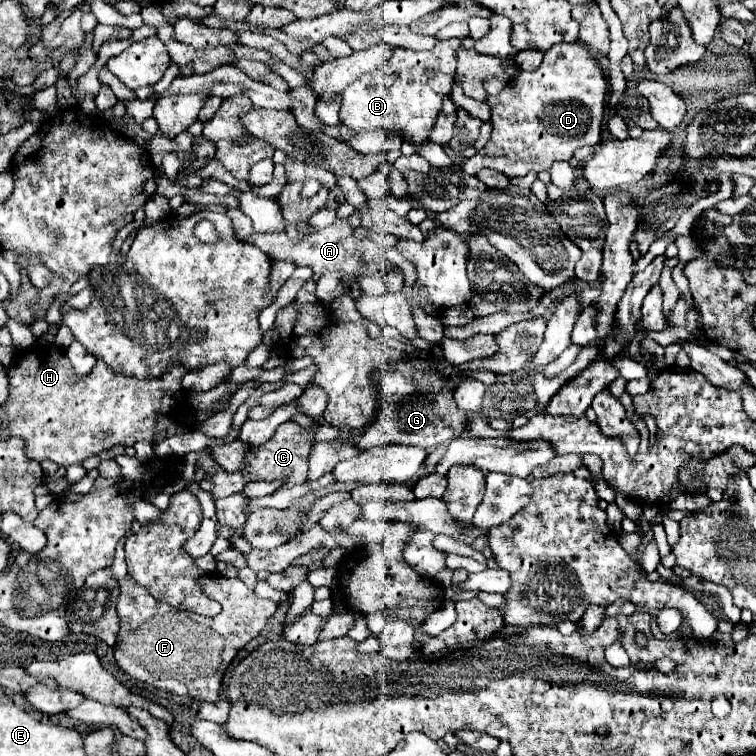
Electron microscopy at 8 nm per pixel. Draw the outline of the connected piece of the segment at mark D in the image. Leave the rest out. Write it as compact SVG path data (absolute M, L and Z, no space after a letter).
M581 42L555 44L549 52L545 52L541 66L533 72L531 80L519 80L515 86L507 86L497 96L497 100L491 98L491 140L473 158L461 164L463 172L477 174L483 168L493 168L509 178L515 178L525 176L527 172L549 170L555 162L569 162L577 148L599 144L601 120L605 110L605 90L607 80L603 76L603 70L599 62L593 56L589 56L587 48Z

